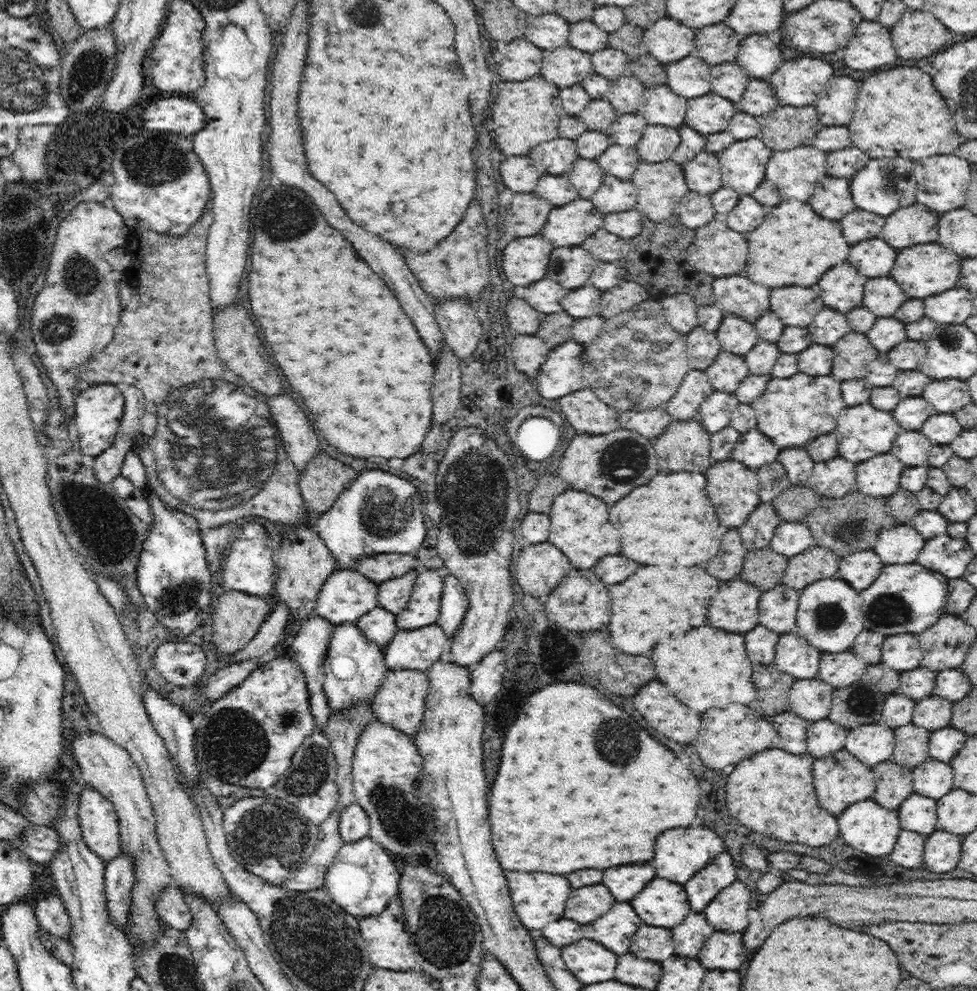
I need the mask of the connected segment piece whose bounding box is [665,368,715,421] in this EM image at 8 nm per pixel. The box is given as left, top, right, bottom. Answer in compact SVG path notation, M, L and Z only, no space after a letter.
M690 368L665 406L671 420L697 418L701 404L714 391L705 371Z

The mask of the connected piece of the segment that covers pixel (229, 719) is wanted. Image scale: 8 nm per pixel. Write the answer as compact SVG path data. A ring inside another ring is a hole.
M282 655L260 664L239 686L208 705L203 713L203 720L196 729L193 742L197 768L206 774L218 776L228 784L246 788L273 789L280 776L289 769L294 753L303 740L315 730L304 671L294 658Z

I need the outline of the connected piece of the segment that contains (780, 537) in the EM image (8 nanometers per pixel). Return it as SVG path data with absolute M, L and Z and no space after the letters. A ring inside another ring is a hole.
M803 520L781 521L774 530L771 548L788 558L792 558L816 544L811 530Z

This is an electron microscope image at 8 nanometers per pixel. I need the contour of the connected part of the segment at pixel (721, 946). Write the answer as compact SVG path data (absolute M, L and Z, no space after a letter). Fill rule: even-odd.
M715 930L697 954L697 959L707 970L738 970L746 956L742 932Z

